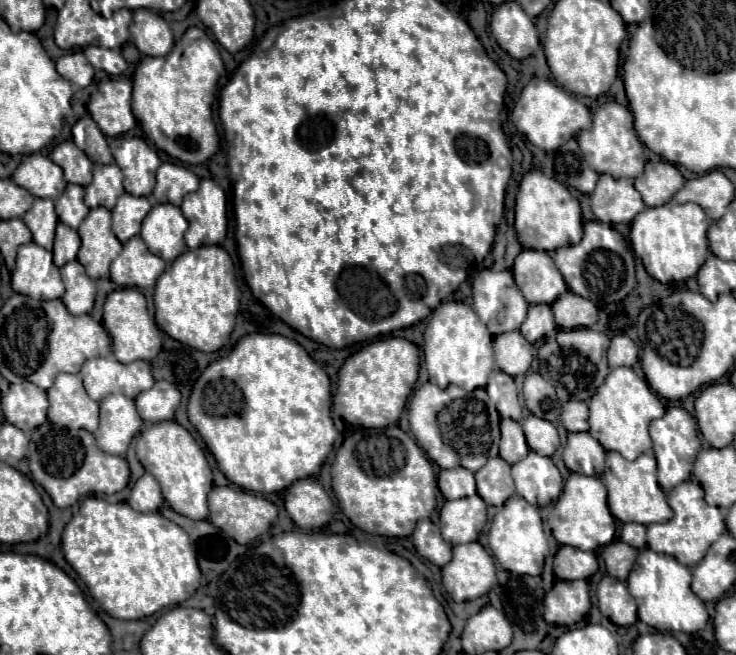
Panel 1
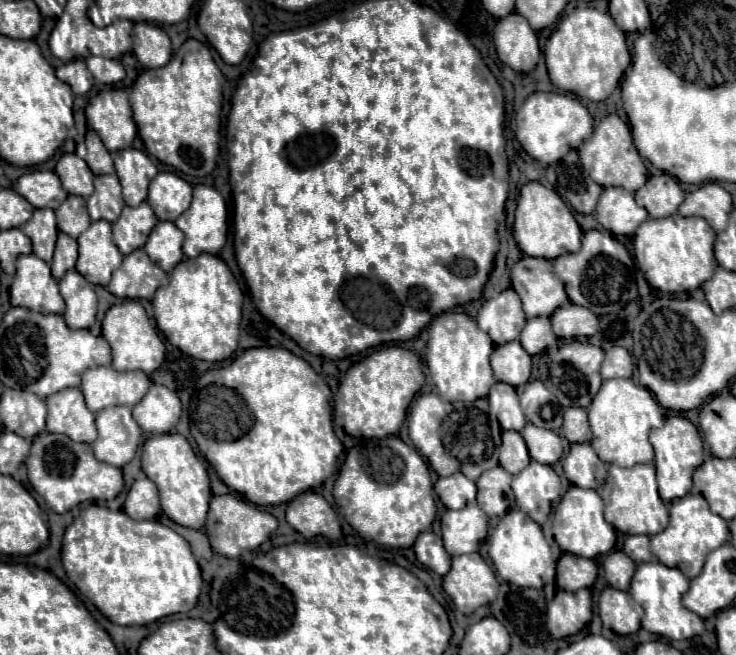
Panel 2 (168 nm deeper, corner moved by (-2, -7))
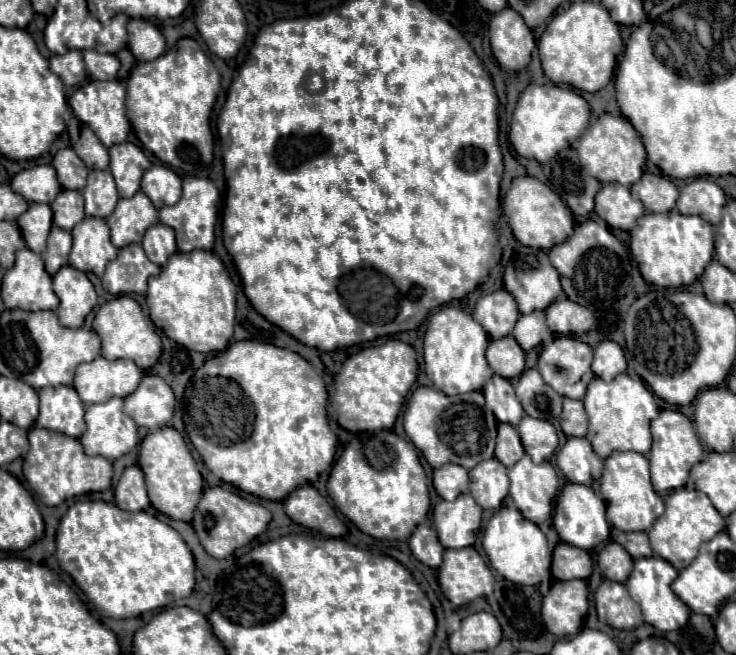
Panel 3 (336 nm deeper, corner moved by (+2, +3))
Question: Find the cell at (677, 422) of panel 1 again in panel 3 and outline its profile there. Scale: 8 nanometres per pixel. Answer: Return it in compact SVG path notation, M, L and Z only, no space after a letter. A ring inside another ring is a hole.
M661 410L655 420L651 420L653 448L649 452L651 462L651 482L659 494L685 486L689 478L689 470L693 464L703 460L703 446L695 434L693 422L677 410Z

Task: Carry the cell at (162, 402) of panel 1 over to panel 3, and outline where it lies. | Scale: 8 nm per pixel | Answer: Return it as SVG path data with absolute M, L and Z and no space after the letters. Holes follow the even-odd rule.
M145 374L137 390L125 398L123 412L127 412L137 426L157 430L171 420L173 408L175 394L171 386L155 374Z

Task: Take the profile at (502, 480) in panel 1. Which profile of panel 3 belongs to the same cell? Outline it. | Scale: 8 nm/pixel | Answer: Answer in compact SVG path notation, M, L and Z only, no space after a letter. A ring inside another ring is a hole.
M491 458L479 462L473 470L469 470L471 478L471 496L477 500L481 508L499 508L509 492L507 468Z

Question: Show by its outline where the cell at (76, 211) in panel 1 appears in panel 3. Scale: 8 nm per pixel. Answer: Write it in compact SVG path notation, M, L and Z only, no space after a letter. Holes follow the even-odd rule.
M77 190L59 192L59 196L51 202L51 210L53 210L53 224L63 230L71 230L77 222L85 218L81 192Z

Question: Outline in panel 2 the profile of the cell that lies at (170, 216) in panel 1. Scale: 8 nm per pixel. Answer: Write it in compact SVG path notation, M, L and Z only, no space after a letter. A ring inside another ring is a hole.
M159 222L149 234L145 252L165 272L171 272L183 260L183 232L173 222Z

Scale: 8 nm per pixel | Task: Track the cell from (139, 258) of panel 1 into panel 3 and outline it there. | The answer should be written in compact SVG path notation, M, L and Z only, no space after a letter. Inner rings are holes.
M129 244L127 248L117 248L117 256L115 260L111 260L111 264L107 264L105 274L101 276L101 282L103 282L103 288L111 294L133 294L133 292L145 294L149 276L159 276L159 272L161 268L145 256L141 244Z

